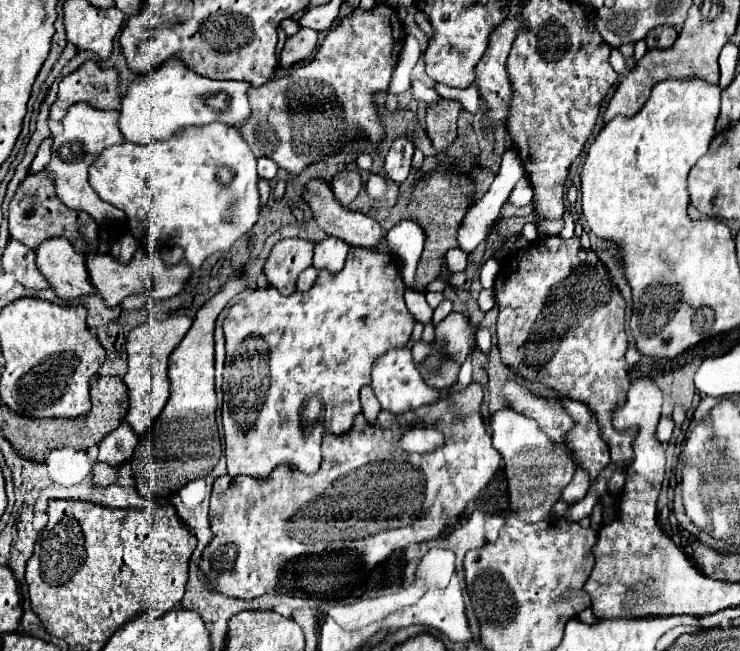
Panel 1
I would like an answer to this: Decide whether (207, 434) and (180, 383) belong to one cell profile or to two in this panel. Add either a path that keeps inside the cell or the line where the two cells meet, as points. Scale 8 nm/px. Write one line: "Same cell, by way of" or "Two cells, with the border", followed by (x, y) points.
Same cell, by way of (206, 427)

